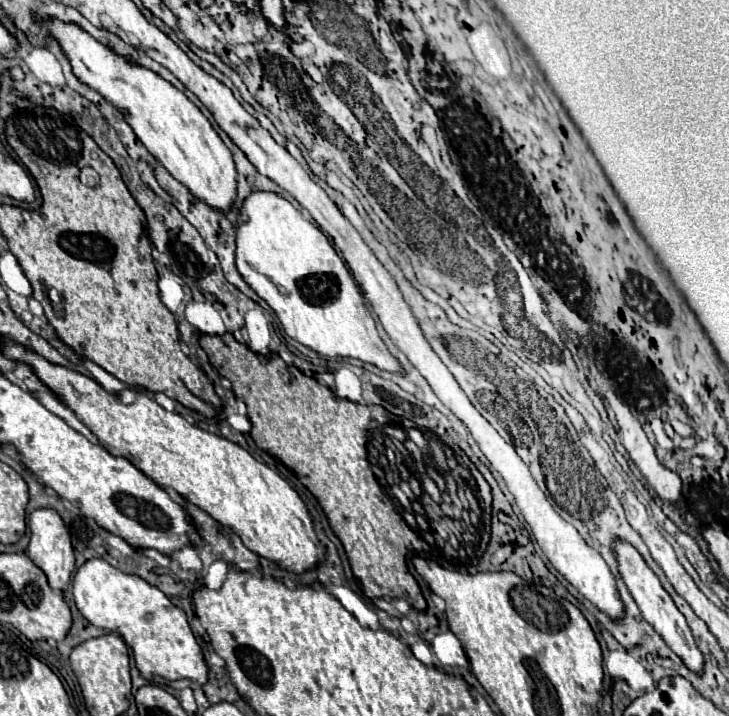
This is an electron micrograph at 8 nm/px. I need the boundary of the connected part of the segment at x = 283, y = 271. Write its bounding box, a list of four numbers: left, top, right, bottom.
[236,192,404,374]

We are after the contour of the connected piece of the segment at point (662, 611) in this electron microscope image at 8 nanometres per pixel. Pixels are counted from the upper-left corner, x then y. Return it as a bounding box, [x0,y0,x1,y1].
[614,542,704,674]

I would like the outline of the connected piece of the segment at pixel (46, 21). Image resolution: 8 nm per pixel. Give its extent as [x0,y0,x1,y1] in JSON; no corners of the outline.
[40,18,236,214]

